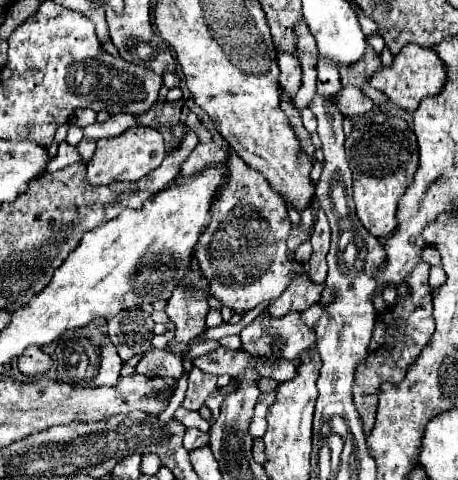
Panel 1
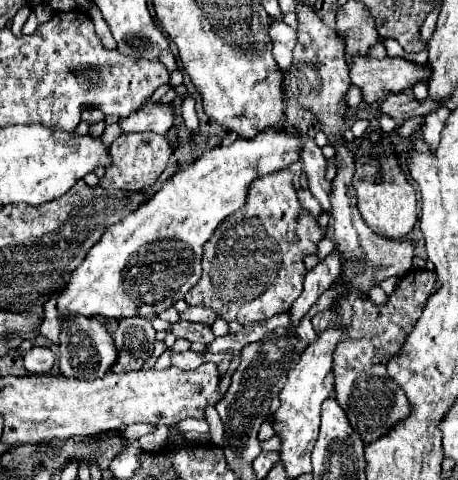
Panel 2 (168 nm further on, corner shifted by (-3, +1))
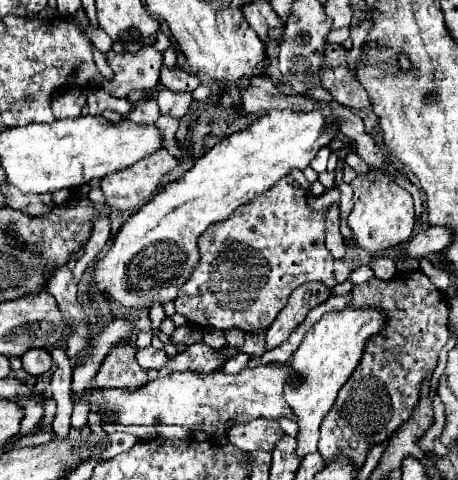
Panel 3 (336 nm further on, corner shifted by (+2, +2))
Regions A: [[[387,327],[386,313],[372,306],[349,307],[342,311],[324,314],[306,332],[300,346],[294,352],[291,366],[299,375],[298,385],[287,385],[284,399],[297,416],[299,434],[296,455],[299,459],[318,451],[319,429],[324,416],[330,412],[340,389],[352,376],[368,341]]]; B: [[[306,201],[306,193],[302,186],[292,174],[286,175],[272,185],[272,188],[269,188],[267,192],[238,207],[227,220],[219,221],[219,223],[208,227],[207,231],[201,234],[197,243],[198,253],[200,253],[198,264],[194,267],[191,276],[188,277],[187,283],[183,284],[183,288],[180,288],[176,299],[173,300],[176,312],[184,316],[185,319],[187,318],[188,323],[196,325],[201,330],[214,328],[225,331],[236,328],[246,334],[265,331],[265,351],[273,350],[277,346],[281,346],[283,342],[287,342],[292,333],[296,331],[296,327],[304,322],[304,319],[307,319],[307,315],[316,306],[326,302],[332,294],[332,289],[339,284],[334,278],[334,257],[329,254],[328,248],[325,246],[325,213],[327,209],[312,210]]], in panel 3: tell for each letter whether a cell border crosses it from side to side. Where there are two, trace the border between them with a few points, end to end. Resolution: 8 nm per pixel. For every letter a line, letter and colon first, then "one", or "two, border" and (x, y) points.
A: one
B: two, border (331, 291), (321, 281), (301, 283), (289, 295), (285, 306), (264, 330)

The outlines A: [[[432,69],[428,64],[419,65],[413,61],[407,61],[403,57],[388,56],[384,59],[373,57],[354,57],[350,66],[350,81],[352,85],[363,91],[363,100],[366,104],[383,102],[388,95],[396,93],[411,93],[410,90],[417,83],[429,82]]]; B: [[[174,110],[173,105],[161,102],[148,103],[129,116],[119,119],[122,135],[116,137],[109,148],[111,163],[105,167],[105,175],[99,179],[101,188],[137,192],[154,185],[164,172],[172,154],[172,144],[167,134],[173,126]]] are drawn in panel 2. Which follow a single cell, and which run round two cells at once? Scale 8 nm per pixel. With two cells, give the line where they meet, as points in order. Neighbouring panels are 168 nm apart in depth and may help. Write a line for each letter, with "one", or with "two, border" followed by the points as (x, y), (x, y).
A: one
B: two, border (122, 134), (131, 131), (153, 130), (166, 136)

